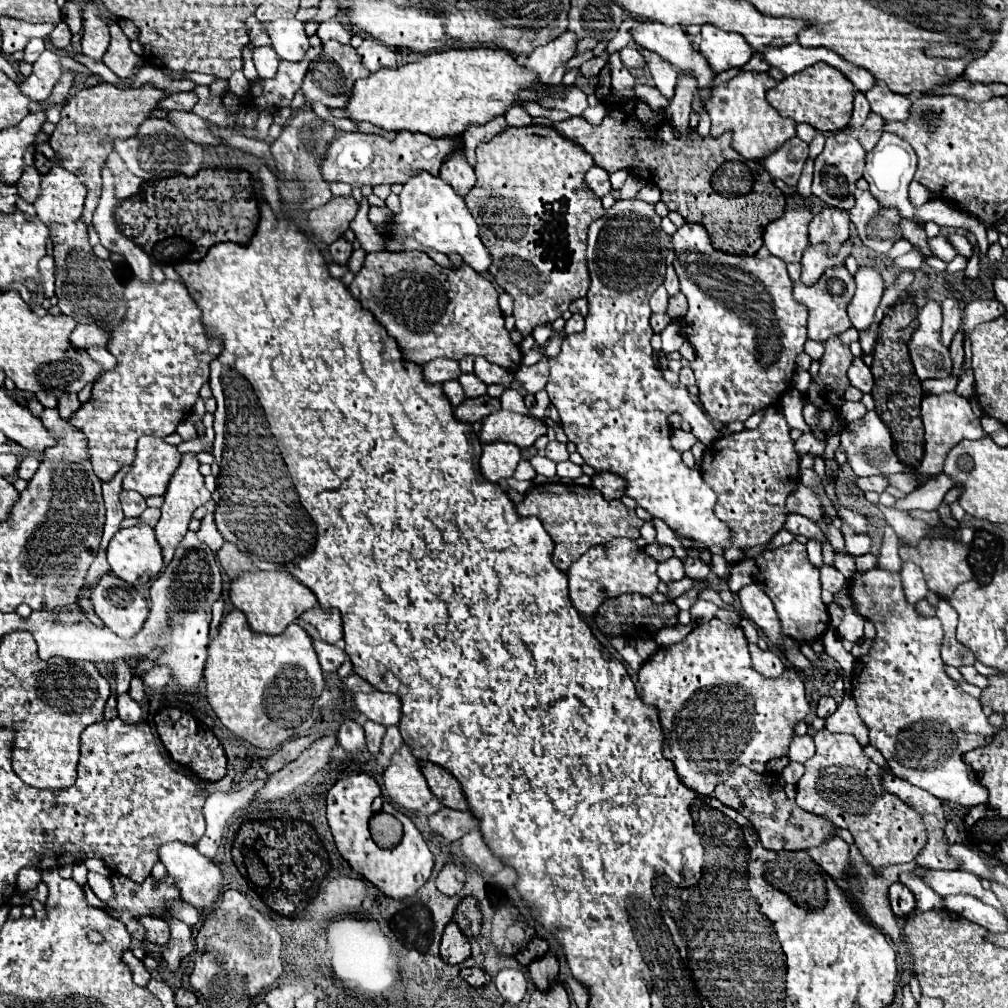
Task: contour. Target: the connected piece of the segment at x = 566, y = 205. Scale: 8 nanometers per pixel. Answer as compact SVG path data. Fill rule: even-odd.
M536 124L526 128L506 128L490 142L478 144L476 156L478 162L474 170L478 180L464 202L480 226L484 246L494 258L490 276L514 298L516 330L522 332L522 336L528 336L534 326L554 322L568 310L570 302L584 298L588 292L586 232L588 226L604 214L600 198L584 182L584 174L594 166L594 158L558 130Z

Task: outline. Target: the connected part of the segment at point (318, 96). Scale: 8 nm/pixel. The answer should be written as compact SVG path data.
M334 40L326 42L322 46L322 54L316 56L312 62L310 62L310 70L304 78L304 84L302 84L302 90L304 90L304 96L306 96L306 102L322 102L324 106L328 108L344 108L346 106L346 100L350 98L350 92L352 92L352 86L358 78L366 78L370 76L370 72L364 68L364 64L360 62L356 50L348 44L348 46L342 46Z

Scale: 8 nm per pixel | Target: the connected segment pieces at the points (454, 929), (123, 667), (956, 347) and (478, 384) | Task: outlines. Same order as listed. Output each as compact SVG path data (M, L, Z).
M450 922L444 930L442 944L440 944L440 956L446 964L460 964L470 956L470 940L460 932L456 922Z
M124 660L114 662L114 672L116 672L116 692L126 692L128 684L132 680L132 668Z
M958 330L958 334L954 336L954 340L950 344L950 354L954 358L954 376L956 376L960 372L962 360L964 360L964 336L962 336L962 330Z
M462 374L458 378L458 382L462 384L462 388L466 392L466 398L476 398L476 396L486 394L486 384L480 378L476 378L474 374Z

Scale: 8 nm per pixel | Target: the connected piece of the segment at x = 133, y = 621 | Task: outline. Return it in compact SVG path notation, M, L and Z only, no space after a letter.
M106 574L92 594L94 610L102 622L118 636L130 638L138 634L148 616L146 598L128 582L114 574Z

